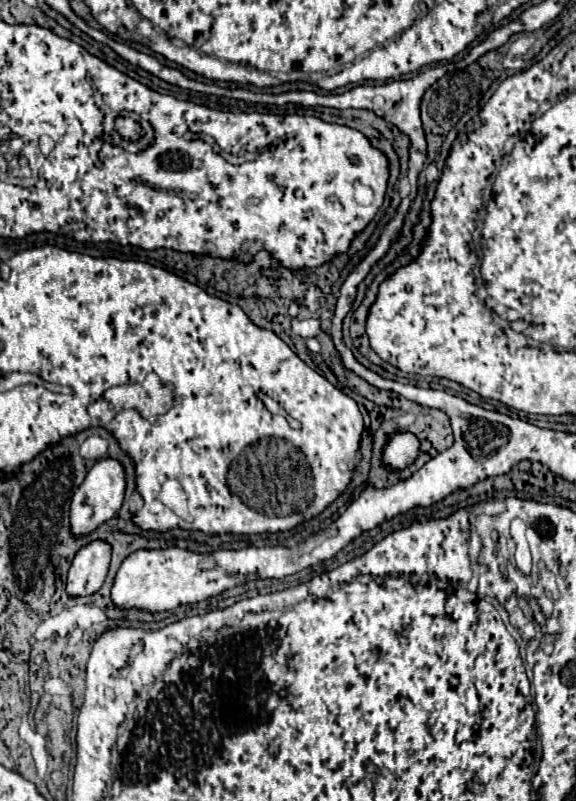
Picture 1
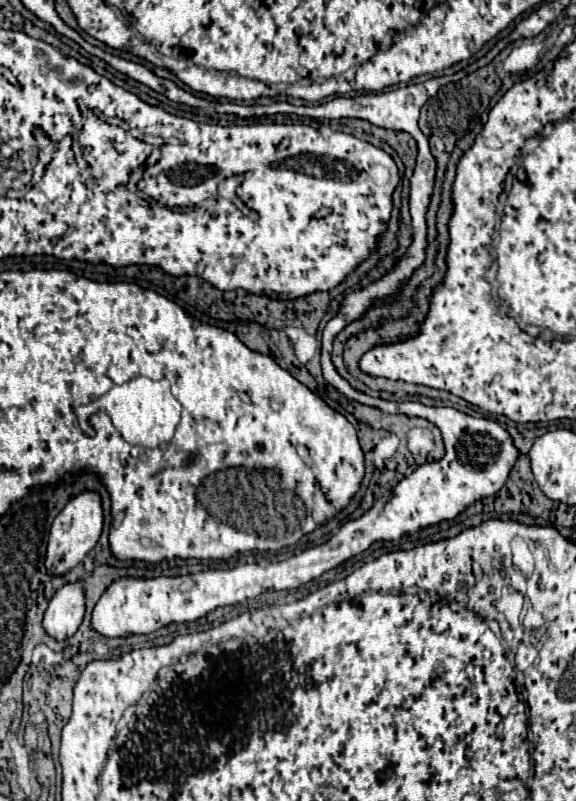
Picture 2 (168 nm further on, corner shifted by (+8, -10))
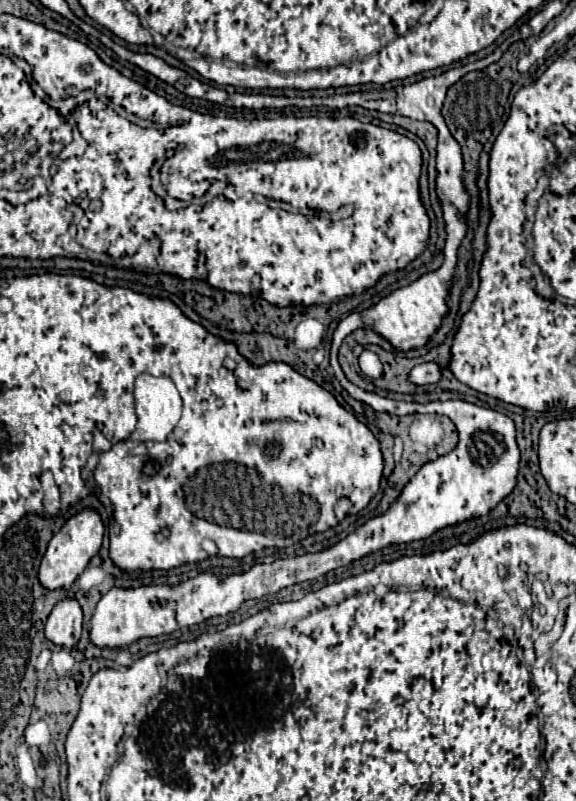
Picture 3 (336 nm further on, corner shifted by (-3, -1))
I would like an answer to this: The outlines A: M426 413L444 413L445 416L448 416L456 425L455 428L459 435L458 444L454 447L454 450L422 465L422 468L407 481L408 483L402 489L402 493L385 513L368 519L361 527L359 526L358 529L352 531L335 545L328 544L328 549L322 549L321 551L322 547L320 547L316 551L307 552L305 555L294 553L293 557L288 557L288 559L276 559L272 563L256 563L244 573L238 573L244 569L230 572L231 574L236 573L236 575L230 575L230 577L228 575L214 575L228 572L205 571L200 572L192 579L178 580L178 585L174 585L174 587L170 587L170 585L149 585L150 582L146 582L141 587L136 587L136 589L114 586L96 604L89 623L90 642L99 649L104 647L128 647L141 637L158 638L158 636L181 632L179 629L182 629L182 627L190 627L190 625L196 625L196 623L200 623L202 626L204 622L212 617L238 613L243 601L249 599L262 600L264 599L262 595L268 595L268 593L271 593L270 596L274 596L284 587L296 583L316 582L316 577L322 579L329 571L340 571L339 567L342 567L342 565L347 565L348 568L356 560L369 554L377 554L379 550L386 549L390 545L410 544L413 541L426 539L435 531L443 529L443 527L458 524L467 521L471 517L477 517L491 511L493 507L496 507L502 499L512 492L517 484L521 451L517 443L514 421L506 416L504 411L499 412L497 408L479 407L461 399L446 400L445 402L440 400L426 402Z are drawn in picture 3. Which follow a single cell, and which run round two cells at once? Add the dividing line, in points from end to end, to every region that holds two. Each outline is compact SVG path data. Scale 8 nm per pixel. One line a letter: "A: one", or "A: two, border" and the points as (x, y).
A: one

